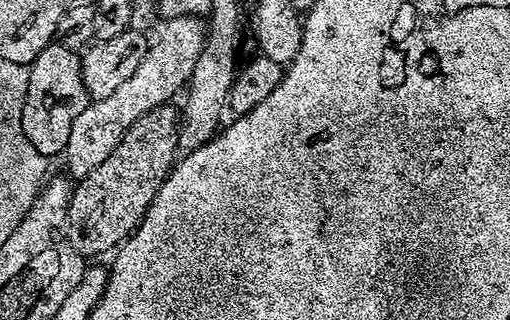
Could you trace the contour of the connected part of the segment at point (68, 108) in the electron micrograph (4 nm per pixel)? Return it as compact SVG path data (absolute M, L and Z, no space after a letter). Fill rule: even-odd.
M50 44L30 63L30 80L22 104L22 132L45 156L63 155L67 151L74 120L88 107L90 99L80 75L80 59L77 51Z

